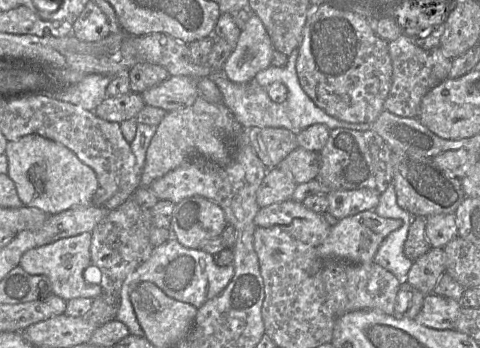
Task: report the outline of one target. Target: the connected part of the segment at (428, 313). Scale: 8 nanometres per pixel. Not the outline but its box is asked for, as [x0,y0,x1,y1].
[415,295,462,330]

